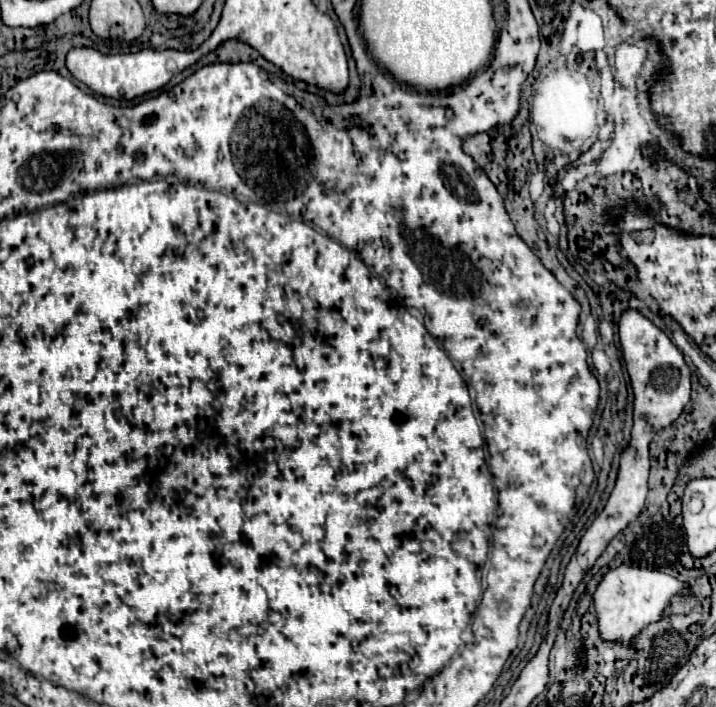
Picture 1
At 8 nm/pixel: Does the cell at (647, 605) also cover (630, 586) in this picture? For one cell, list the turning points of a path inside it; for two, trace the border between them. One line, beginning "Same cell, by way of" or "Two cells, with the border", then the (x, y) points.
Same cell, by way of (635, 598)

